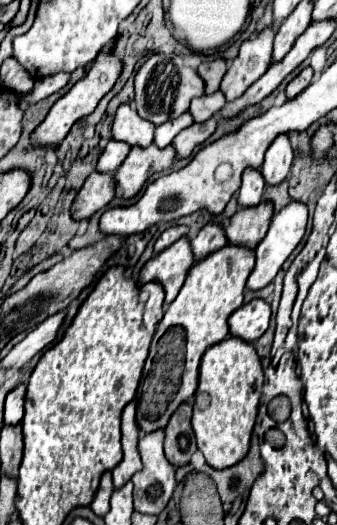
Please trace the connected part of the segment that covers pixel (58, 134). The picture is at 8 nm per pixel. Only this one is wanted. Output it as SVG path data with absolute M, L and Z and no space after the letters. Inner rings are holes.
M98 54L92 68L88 70L88 74L78 80L60 100L54 102L54 106L50 108L48 116L44 118L44 122L32 132L32 144L36 146L54 146L54 144L60 144L68 130L72 128L72 124L84 116L88 116L90 112L94 112L94 108L98 106L98 102L102 100L102 96L114 86L116 78L120 76L120 70L122 70L122 62L116 60L112 54Z

